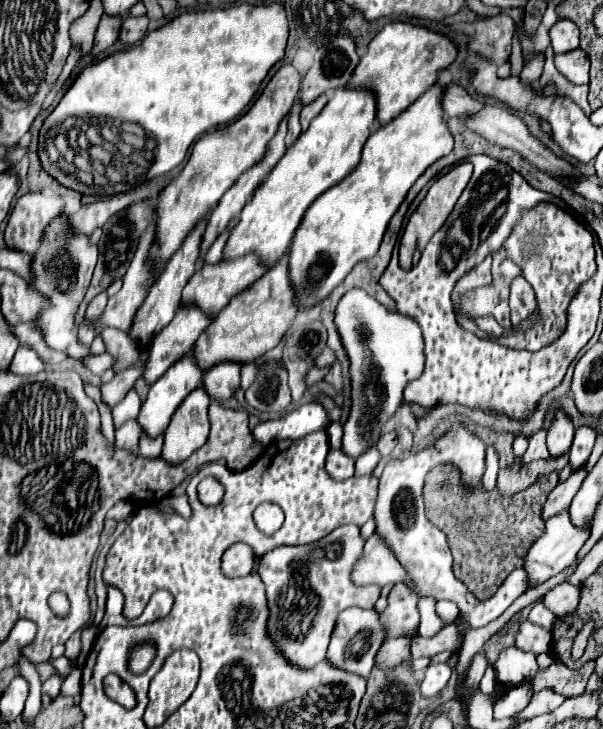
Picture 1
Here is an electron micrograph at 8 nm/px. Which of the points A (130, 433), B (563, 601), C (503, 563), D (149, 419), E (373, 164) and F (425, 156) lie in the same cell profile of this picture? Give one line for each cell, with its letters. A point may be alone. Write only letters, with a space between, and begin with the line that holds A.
A
B
C
D
E F

